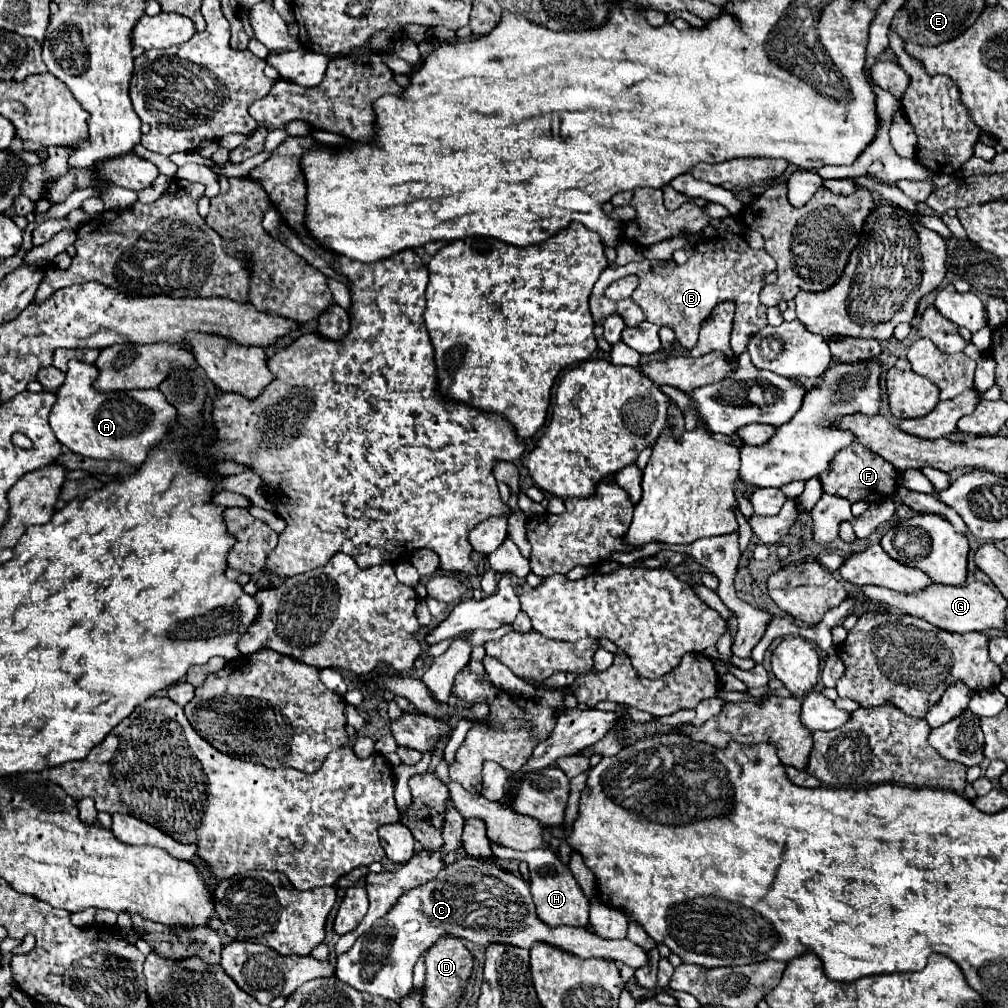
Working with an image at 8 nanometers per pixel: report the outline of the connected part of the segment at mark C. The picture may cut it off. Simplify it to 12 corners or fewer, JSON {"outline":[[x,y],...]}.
{"outline":[[462,858],[402,894],[336,976],[396,1002],[442,936],[624,962],[646,952],[550,928],[522,878]]}

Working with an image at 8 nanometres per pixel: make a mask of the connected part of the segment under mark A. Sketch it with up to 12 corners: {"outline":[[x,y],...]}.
{"outline":[[70,360],[50,428],[70,452],[140,466],[174,424],[158,390],[98,392]]}

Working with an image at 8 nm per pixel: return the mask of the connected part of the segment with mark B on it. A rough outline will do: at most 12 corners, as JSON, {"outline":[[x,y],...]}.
{"outline":[[744,234],[694,244],[648,268],[632,294],[648,322],[694,348],[734,302],[730,348],[764,328],[758,300],[776,264]]}

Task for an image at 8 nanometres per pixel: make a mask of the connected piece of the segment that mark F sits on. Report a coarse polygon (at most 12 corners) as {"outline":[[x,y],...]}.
{"outline":[[856,444],[818,476],[850,502],[894,494],[896,468]]}

